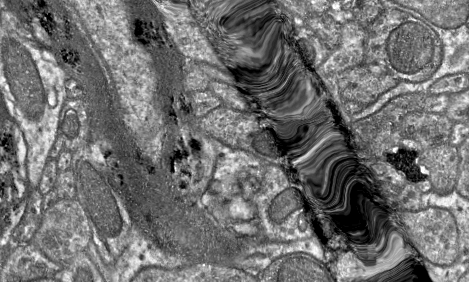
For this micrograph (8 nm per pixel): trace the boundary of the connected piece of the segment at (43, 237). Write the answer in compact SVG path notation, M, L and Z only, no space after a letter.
M77 198L60 199L44 211L42 223L32 240L50 260L59 264L68 264L79 252L86 251L91 241L89 218Z

